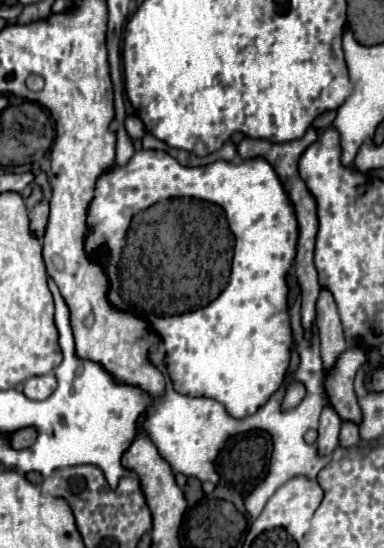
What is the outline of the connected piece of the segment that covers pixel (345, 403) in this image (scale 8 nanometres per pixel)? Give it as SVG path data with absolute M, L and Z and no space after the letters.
M347 348L347 352L339 356L339 364L335 364L335 372L327 372L327 376L323 376L323 388L329 404L341 420L361 422L361 410L353 392L353 378L365 360L367 356L363 348Z

